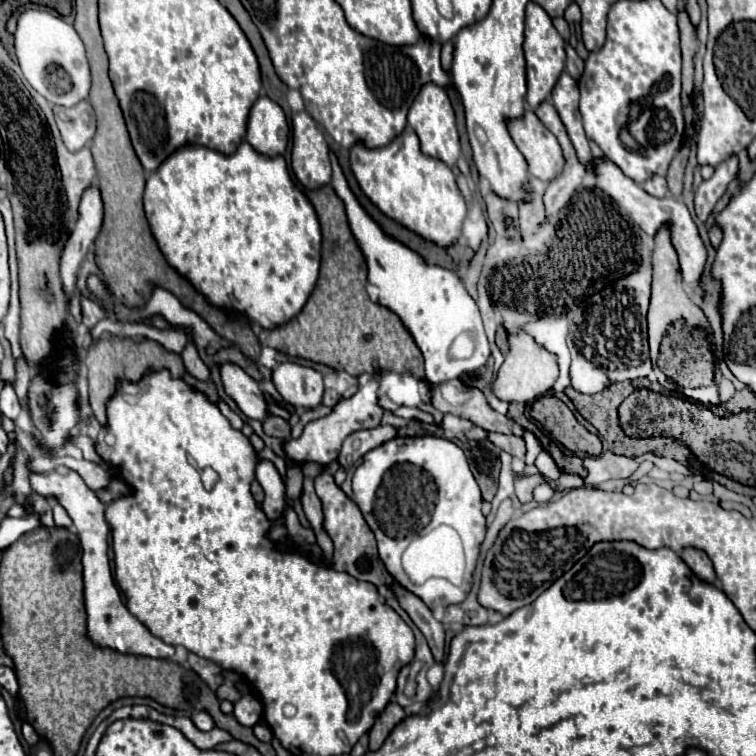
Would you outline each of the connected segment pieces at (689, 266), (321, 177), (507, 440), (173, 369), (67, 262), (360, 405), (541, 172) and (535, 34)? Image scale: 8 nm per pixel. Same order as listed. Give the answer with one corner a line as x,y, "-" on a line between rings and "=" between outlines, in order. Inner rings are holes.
595,160
593,164
593,170
595,170
595,182
597,186
607,192
629,216
631,220
641,226
649,236
655,236
659,232
661,226
669,226
669,234
671,234
671,244
675,246
675,252
679,256
679,268
681,268
681,276
683,276
683,282
693,288
695,292
699,290
697,282
699,282
699,274
705,266
705,246
703,246
703,240
697,232
697,226
687,210
687,206
683,204
681,198
655,198
651,194
647,194
641,186
637,186
631,178
627,178
613,162
609,160
=
297,112
293,116
291,168
297,180
309,190
331,182
329,146
307,112
=
489,432
487,438
489,438
495,446
499,446
501,450
505,450
505,452
509,452
509,454
513,454
513,456
525,456
525,452
527,452
525,446
521,446
523,440
517,438
517,436
495,436
493,432
=
109,338
109,340
91,342
87,356
85,356
85,368
87,368
87,380
89,380
89,402
91,402
95,418
101,424
107,422
105,404
115,394
119,378
127,378
131,382
137,382
147,370
159,370
159,368
167,368
175,378
185,374
183,360
179,354
165,350
163,346
159,346
153,340
139,340
137,342
133,338
=
93,186
81,198
79,222
77,222
75,230
71,232
71,236
65,244
63,256
61,256
61,280
63,280
67,304
69,304
69,296
75,292
77,272
85,260
87,248
93,244
93,240
99,234
101,220
103,220
103,204
101,204
99,190
=
373,376
373,380
369,380
365,386
361,386
357,390
355,396
351,398
341,398
333,412
319,418
319,420
313,420
305,426
303,430
303,436
299,440
289,440
285,444
285,452
287,452
287,460
295,460
299,464
303,462
319,462
321,466
337,460
339,456
339,450
341,450
341,444
343,440
355,432
355,430
365,430
365,428
375,428
379,426
381,422
381,416
383,416
383,408
379,406
379,398
377,398
377,390
379,390
379,376
=
525,110
523,116
507,120
507,128
515,146
525,156
533,176
539,180
553,180
561,174
565,164
561,146
555,134
551,134
543,122
539,122
535,112
=
535,2
527,4
527,18
525,18
525,60
527,60
527,104
535,110
543,100
551,96
551,90
565,68
565,42
551,24
549,14

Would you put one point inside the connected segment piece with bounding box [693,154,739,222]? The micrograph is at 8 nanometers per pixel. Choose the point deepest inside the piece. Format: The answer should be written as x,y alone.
707,195

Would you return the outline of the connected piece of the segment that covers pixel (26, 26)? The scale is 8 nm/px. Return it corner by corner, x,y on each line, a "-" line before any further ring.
25,8
17,18
17,30
13,36
17,64
23,76
39,94
43,94
43,98
47,98
47,102
75,106
87,98
91,86
89,64
85,58
83,42
71,24
49,10

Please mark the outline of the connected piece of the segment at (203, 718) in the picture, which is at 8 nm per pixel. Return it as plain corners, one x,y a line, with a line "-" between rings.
197,712
197,714
191,716
191,720
193,720
195,726
197,726
199,730
203,730
203,732
207,732
207,730
211,730
211,728
215,726
215,722
213,722
213,718
211,718
209,712

